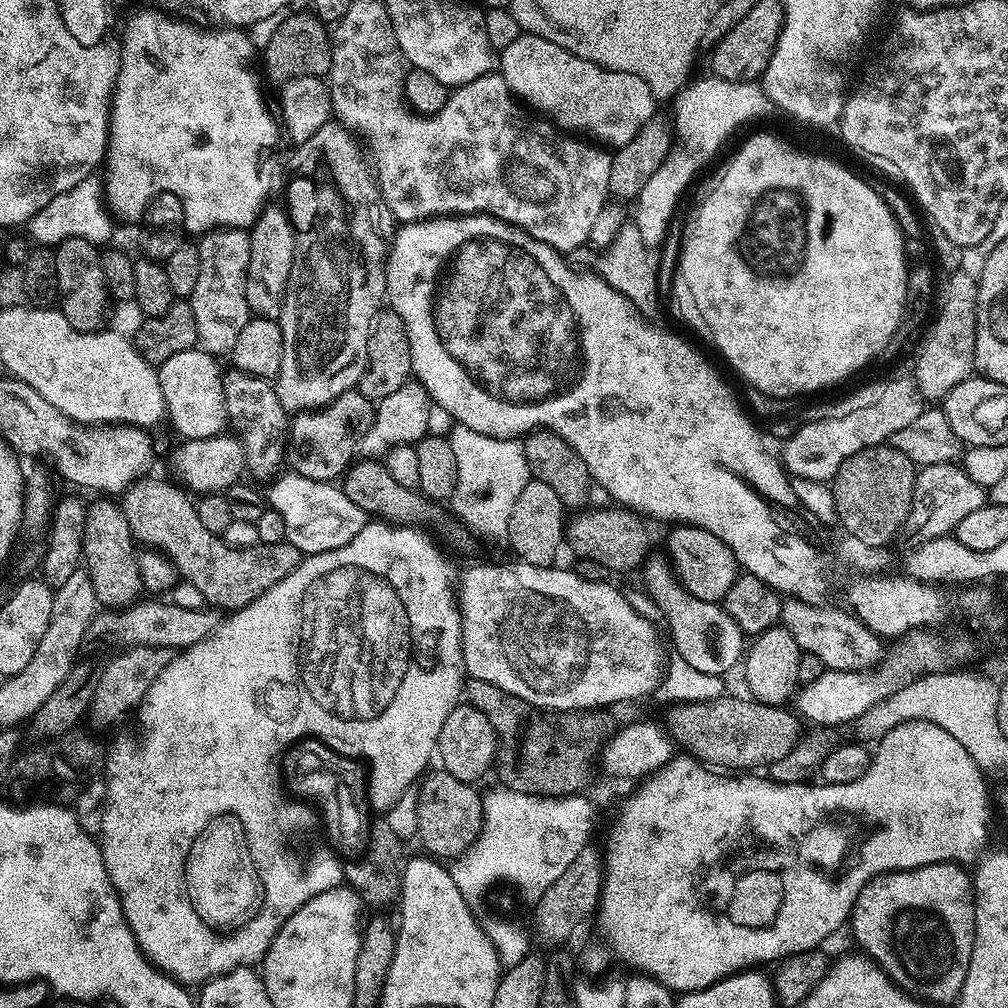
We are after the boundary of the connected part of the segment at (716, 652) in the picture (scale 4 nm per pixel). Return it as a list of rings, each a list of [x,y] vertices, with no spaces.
[[[649,555],[642,565],[644,572],[644,588],[650,599],[656,603],[658,611],[664,615],[668,623],[668,632],[672,635],[675,655],[682,657],[694,670],[702,670],[702,674],[723,677],[732,667],[741,663],[746,652],[746,637],[744,632],[724,612],[720,604],[702,602],[702,598],[694,598],[680,585],[680,579],[663,555]]]

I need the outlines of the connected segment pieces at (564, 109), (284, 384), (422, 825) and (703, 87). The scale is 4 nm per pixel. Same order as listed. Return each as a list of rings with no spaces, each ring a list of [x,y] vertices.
[[[521,33],[513,45],[501,49],[498,70],[513,95],[527,107],[532,106],[533,111],[546,117],[561,131],[586,137],[608,148],[617,148],[630,142],[630,139],[634,138],[650,117],[656,114],[656,107],[658,107],[650,86],[647,86],[642,78],[638,78],[637,75],[610,71],[596,63],[586,62],[585,59],[570,54],[564,47],[540,35]]]
[[[329,122],[326,126],[322,126],[322,130],[318,130],[318,134],[314,134],[313,137],[314,142],[320,142],[320,146],[326,146],[326,154],[328,154],[328,160],[330,160],[330,164],[332,164],[334,176],[336,176],[336,180],[338,180],[338,184],[340,184],[342,192],[346,194],[346,198],[352,202],[352,206],[354,206],[354,214],[356,214],[356,216],[354,216],[354,220],[352,220],[350,228],[342,228],[342,230],[340,230],[342,234],[338,236],[338,240],[336,240],[336,242],[330,238],[330,242],[332,242],[332,246],[334,246],[334,248],[324,244],[324,250],[328,250],[330,260],[306,260],[306,258],[298,258],[296,256],[292,263],[290,278],[286,282],[284,301],[280,307],[280,314],[278,317],[278,323],[282,330],[282,360],[280,362],[280,369],[274,377],[274,387],[276,389],[278,402],[282,402],[285,412],[289,414],[299,414],[302,412],[310,412],[326,408],[328,405],[335,402],[341,394],[353,391],[353,389],[359,385],[362,374],[368,368],[366,346],[368,345],[368,339],[370,338],[372,321],[376,319],[377,312],[381,311],[382,305],[385,303],[386,293],[388,290],[388,287],[386,286],[386,274],[384,273],[384,265],[386,263],[386,240],[383,240],[383,238],[380,237],[380,232],[376,229],[376,211],[378,211],[378,205],[374,202],[374,190],[377,186],[373,169],[370,167],[369,161],[366,159],[361,145],[343,124],[339,122]]]
[[[441,768],[433,769],[423,777],[417,796],[417,839],[429,855],[442,860],[455,859],[480,836],[484,801],[475,788]]]
[[[708,74],[705,80],[695,80],[680,93],[674,115],[674,143],[668,151],[668,156],[654,170],[650,182],[642,186],[639,196],[634,201],[636,216],[634,222],[642,233],[642,242],[650,250],[656,247],[668,236],[668,223],[676,212],[676,203],[680,195],[692,184],[696,171],[723,146],[731,132],[739,130],[743,124],[764,116],[773,111],[774,105],[768,99],[768,93],[756,82],[730,82],[721,80],[715,74]]]

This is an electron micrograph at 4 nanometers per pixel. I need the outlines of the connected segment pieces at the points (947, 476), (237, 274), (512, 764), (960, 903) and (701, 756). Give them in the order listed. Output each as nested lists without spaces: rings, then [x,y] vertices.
[[[959,463],[935,464],[920,468],[914,482],[912,509],[902,529],[903,539],[915,546],[939,536],[955,533],[958,522],[973,510],[978,510],[986,502],[986,489],[978,485]]]
[[[243,228],[213,230],[198,240],[202,266],[190,303],[194,310],[196,343],[201,352],[217,358],[227,357],[242,334],[242,326],[250,318],[246,302],[246,274],[250,266],[250,235]]]
[[[469,679],[466,684],[466,700],[486,718],[490,718],[490,726],[494,726],[494,734],[498,741],[494,776],[499,783],[510,790],[518,790],[522,794],[535,796],[570,796],[581,791],[584,779],[588,776],[588,767],[594,764],[605,740],[610,735],[608,720],[600,710],[577,710],[575,712],[554,712],[536,708],[530,702],[502,690],[502,686],[494,686],[494,682],[482,682]]]
[[[927,864],[921,868],[907,868],[901,872],[883,872],[876,876],[864,887],[858,894],[858,898],[852,907],[850,917],[850,929],[852,936],[860,943],[859,951],[871,960],[880,965],[880,969],[889,976],[898,987],[903,988],[905,992],[912,993],[913,996],[932,1004],[952,1004],[955,1005],[960,999],[960,991],[966,982],[966,970],[970,970],[970,954],[974,954],[974,938],[976,937],[976,894],[974,891],[974,880],[971,875],[968,876],[962,869],[956,868],[952,876],[947,876],[949,865]]]
[[[725,694],[706,702],[673,705],[668,714],[668,732],[673,741],[689,755],[707,767],[732,772],[752,772],[766,768],[784,758],[800,739],[802,731],[795,713],[779,705],[758,703],[749,697],[740,698]]]

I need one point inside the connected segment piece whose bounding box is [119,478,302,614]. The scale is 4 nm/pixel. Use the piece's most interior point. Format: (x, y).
(162, 516)

